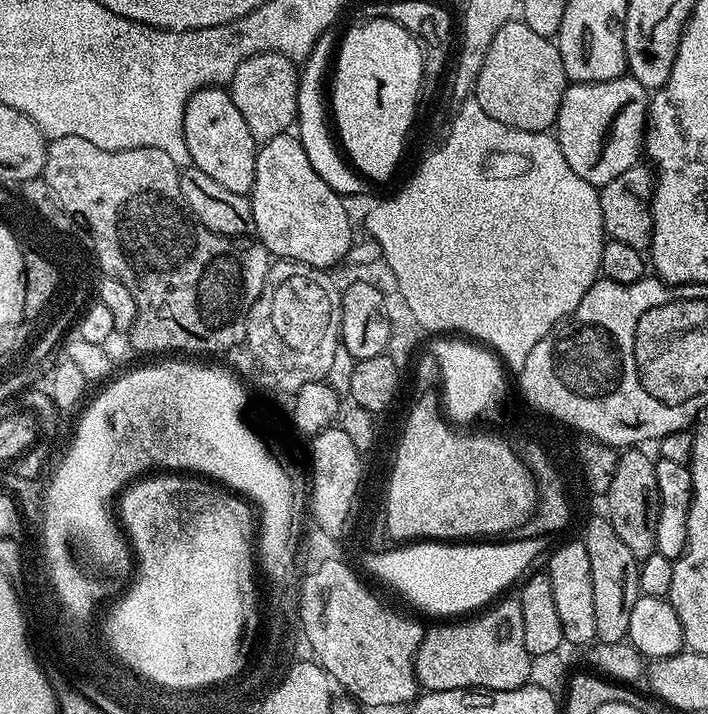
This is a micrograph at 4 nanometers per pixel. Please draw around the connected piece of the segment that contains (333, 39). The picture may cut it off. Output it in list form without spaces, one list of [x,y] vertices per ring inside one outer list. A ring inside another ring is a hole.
[[[333,31],[323,32],[313,50],[299,67],[298,110],[296,135],[302,142],[302,148],[310,166],[314,167],[318,176],[336,193],[345,198],[351,198],[363,192],[366,182],[355,169],[352,169],[343,158],[339,150],[328,115],[328,102],[326,99],[326,79],[338,38]]]

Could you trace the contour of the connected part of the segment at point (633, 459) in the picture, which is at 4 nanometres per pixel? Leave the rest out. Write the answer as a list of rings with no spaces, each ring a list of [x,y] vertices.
[[[632,446],[619,453],[617,468],[614,470],[606,495],[608,512],[606,518],[618,530],[618,538],[626,542],[630,554],[637,562],[645,560],[656,551],[656,523],[660,509],[660,491],[656,477],[656,460],[648,457],[644,450]]]

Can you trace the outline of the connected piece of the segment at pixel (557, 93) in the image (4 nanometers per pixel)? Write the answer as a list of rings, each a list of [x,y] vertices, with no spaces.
[[[513,18],[494,34],[494,42],[490,42],[490,50],[486,50],[482,70],[476,79],[474,98],[478,106],[482,106],[494,122],[502,122],[502,126],[548,132],[556,123],[564,90],[569,83],[557,41],[534,34],[523,20]]]

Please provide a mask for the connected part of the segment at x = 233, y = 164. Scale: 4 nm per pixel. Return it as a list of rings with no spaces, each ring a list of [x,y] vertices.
[[[220,86],[200,88],[186,102],[184,111],[186,146],[190,150],[192,167],[214,178],[226,190],[248,196],[256,177],[258,141],[250,134],[238,106],[234,106],[231,91]]]

